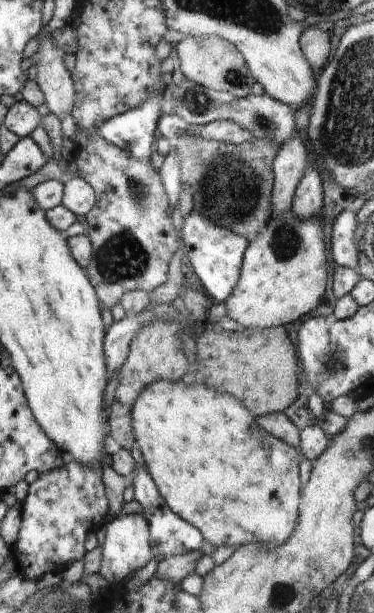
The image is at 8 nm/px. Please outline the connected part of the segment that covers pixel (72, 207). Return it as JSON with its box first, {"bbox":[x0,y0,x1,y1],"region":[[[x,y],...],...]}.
{"bbox":[61,176,97,215],"region":[[[78,176],[70,178],[63,184],[63,198],[61,204],[74,215],[88,215],[96,205],[97,199],[94,189]]]}

